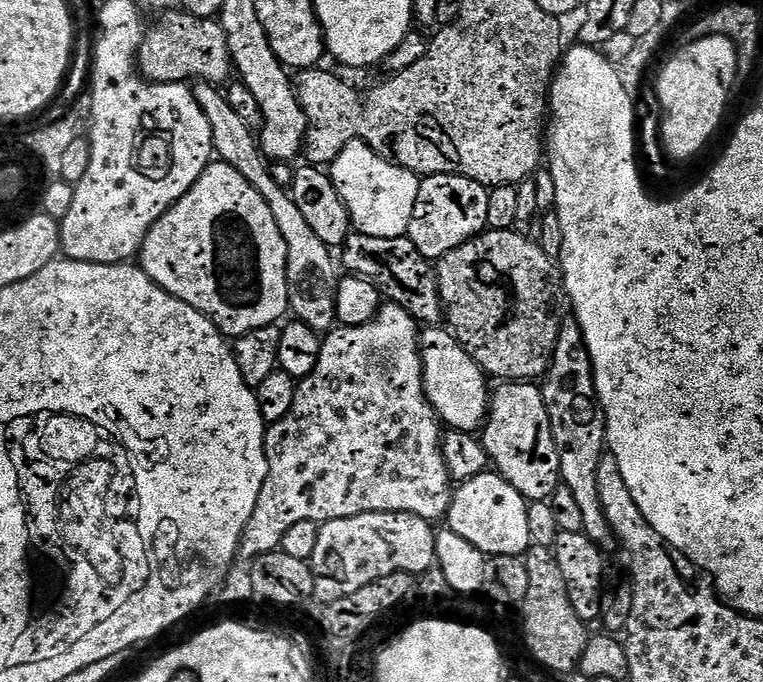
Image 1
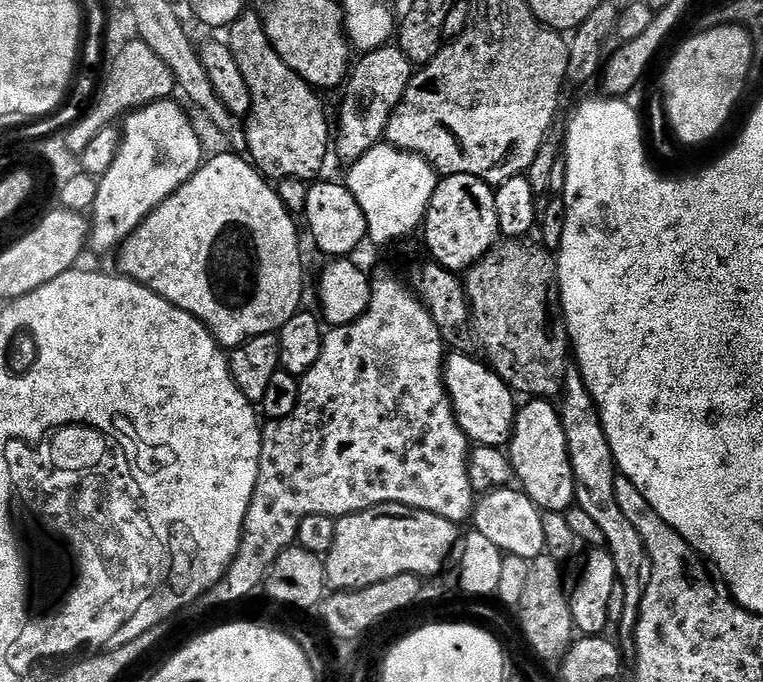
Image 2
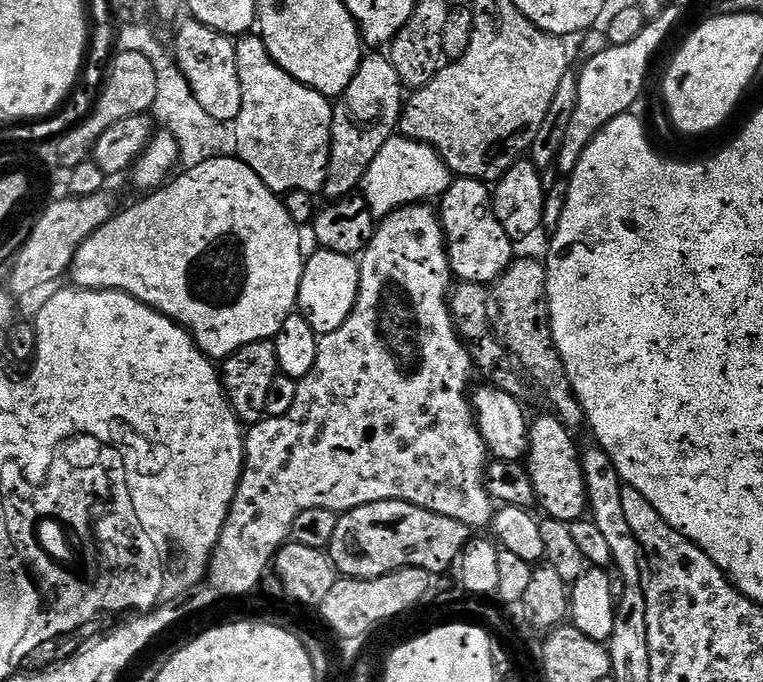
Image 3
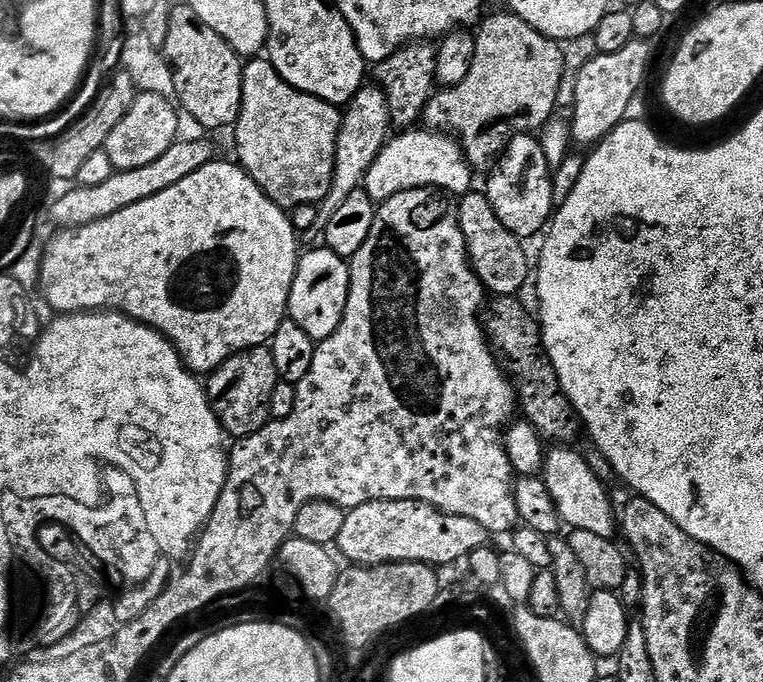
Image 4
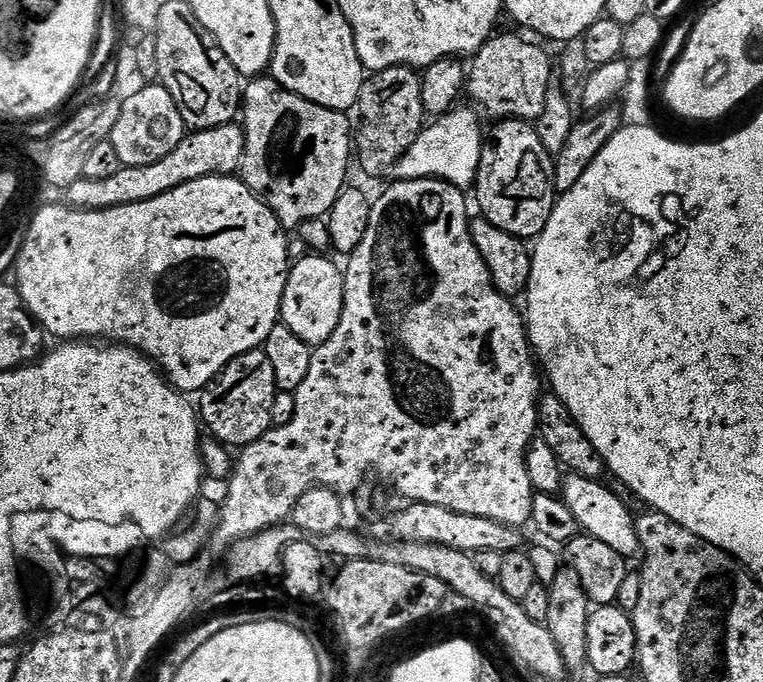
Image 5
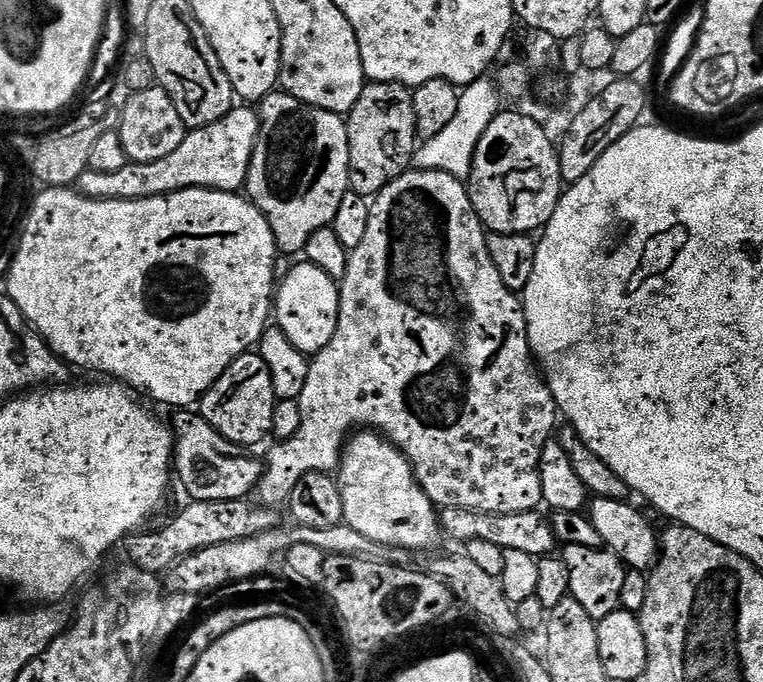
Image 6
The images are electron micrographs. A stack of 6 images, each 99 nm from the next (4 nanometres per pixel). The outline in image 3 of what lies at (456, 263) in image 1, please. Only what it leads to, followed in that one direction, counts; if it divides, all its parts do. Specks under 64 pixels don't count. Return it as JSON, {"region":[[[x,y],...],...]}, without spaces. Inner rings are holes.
{"region":[[[513,259],[511,266],[496,281],[494,331],[500,343],[507,348],[509,357],[522,369],[523,375],[544,391],[545,398],[552,403],[551,411],[560,419],[562,426],[573,434],[585,431],[584,411],[572,392],[566,366],[552,337],[548,313],[548,270],[541,261],[539,264],[536,260]]]}

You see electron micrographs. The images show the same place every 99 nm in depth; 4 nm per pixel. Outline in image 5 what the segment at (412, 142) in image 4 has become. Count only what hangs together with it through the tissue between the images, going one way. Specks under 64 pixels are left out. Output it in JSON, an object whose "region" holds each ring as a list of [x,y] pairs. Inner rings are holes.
{"region":[[[457,107],[455,110],[445,112],[443,116],[433,119],[418,134],[414,146],[406,150],[406,154],[393,166],[391,175],[396,180],[445,180],[448,184],[453,184],[455,188],[468,190],[476,183],[478,166],[480,165],[480,155],[484,153],[486,136],[480,133],[480,120],[476,117],[477,109]]]}

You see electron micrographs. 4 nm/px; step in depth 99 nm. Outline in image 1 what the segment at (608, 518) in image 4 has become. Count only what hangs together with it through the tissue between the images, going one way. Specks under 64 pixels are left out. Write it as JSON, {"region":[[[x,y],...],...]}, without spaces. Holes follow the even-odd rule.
{"region":[[[504,382],[490,396],[490,411],[482,443],[495,471],[529,502],[551,501],[561,487],[560,459],[546,410],[544,393],[532,382]]]}

